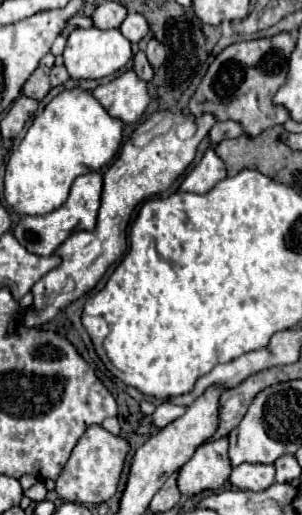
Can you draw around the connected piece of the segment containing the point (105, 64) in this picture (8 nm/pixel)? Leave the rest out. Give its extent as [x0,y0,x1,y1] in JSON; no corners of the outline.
[64,28,132,80]

